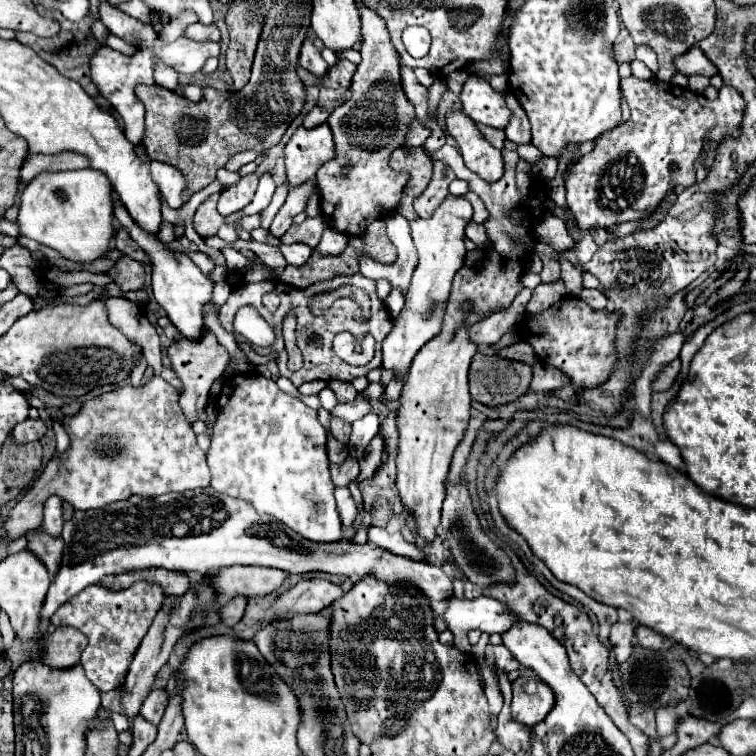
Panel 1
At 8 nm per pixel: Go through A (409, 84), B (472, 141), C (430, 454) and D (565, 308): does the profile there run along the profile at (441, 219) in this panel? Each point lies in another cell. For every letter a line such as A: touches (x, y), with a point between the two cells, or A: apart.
A: apart
B: apart
C: touches (441, 325)
D: apart

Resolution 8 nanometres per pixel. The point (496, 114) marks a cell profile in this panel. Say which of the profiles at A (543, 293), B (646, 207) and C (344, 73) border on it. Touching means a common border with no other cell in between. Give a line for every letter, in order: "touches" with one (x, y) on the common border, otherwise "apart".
A: apart
B: apart
C: apart

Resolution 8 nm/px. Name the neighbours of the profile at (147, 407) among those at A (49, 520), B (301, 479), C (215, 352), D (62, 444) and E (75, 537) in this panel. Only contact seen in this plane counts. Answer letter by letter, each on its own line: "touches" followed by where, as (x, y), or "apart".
A: touches (44, 503)
B: touches (208, 467)
C: touches (182, 410)
D: touches (68, 437)
E: touches (143, 496)

